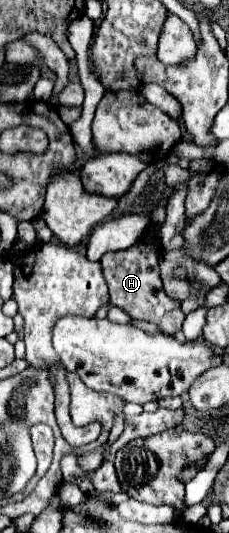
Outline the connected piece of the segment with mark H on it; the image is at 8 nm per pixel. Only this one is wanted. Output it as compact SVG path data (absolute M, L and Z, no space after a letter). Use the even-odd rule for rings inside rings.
M148 237L148 243L138 241L136 245L132 245L132 249L106 253L100 259L100 263L102 263L104 279L110 289L112 305L120 307L130 317L154 323L166 335L174 335L176 331L182 329L186 315L180 309L180 301L168 297L164 291L162 277L160 277L160 265L158 265L160 263L160 245L156 243L156 239Z

